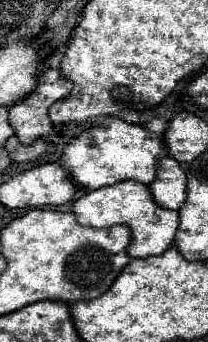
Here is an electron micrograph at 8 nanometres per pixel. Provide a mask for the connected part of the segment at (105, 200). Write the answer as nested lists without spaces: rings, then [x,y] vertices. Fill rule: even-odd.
[[[132,179],[90,191],[88,195],[80,197],[74,203],[72,211],[76,213],[80,225],[88,225],[88,227],[112,227],[118,223],[128,225],[132,229],[132,243],[128,247],[128,255],[140,259],[164,253],[174,243],[178,231],[178,211],[160,207],[154,201],[150,189]]]

